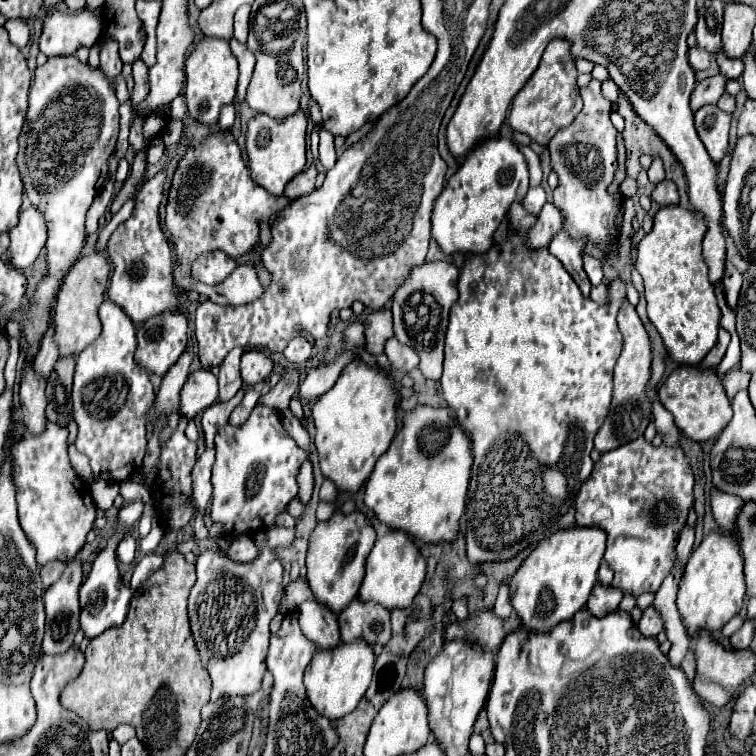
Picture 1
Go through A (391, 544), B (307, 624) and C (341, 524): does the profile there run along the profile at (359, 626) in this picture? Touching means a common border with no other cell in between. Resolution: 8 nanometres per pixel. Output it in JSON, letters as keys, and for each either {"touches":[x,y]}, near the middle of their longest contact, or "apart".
{"A":{"touches":[375,603]},"B":{"touches":[338,628]},"C":{"touches":[347,606]}}

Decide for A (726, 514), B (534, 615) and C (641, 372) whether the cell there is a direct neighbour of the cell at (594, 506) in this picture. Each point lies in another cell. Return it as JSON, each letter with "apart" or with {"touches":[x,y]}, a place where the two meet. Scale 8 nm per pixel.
{"A":"apart","B":{"touches":[604,545]},"C":{"touches":[622,445]}}

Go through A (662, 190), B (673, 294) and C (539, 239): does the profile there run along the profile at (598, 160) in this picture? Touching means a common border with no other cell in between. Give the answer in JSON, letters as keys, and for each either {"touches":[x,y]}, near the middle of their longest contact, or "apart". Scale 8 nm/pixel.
{"A":"apart","B":"apart","C":{"touches":[561,214]}}

